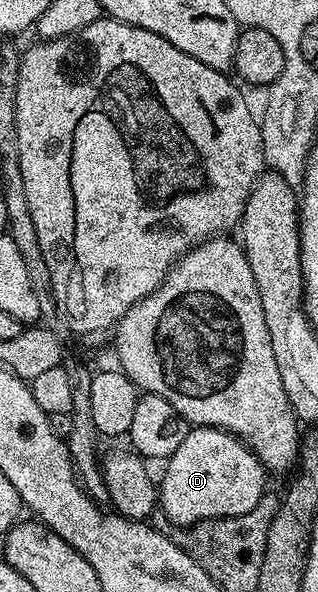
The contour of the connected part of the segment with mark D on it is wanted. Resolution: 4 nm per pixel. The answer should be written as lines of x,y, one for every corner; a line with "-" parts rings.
191,427
190,433
180,442
170,459
165,461
162,480
158,484
158,503
174,526
199,524
201,520
223,520
225,516
243,516
248,510
255,508
267,495
266,479
268,473
260,458
244,441
219,428

